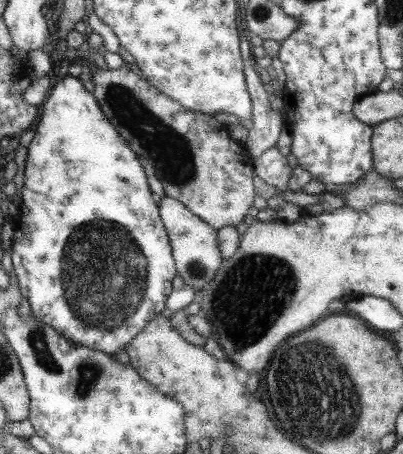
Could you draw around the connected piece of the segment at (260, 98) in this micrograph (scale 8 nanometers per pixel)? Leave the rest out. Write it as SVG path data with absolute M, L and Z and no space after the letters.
M246 57L243 73L245 73L246 90L250 95L252 116L244 144L251 157L257 157L265 149L275 145L281 133L282 121L277 114L278 111L271 108L267 100L267 93L263 88L264 84L253 68L253 61Z

